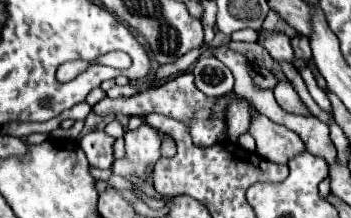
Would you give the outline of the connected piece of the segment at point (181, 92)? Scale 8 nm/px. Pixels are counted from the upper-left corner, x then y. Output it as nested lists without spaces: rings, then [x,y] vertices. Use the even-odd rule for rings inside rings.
[[[179,73],[171,79],[167,79],[163,85],[159,87],[151,87],[147,91],[141,91],[133,97],[127,99],[101,99],[93,111],[97,115],[109,115],[109,113],[123,113],[127,117],[135,117],[135,115],[149,115],[149,113],[161,113],[167,117],[173,117],[177,121],[183,121],[185,125],[189,125],[189,133],[193,143],[197,143],[199,147],[209,147],[213,143],[221,141],[221,133],[225,131],[225,103],[229,103],[229,95],[225,95],[225,99],[209,99],[207,95],[201,95],[201,91],[195,87],[193,83],[193,75],[187,73]]]

